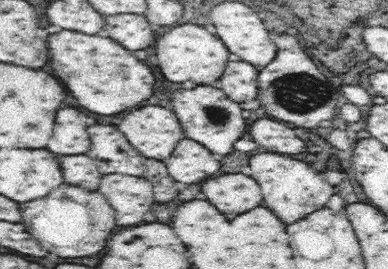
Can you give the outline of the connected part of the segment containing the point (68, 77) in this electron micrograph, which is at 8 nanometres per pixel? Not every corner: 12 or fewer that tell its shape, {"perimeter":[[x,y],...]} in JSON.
{"perimeter":[[48,36],[76,102],[112,116],[154,94],[152,70],[110,38]]}

